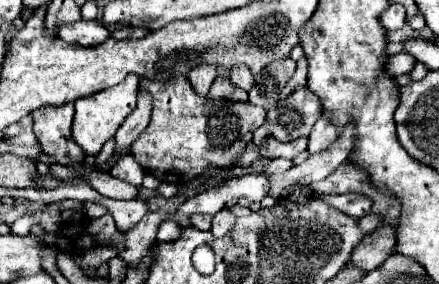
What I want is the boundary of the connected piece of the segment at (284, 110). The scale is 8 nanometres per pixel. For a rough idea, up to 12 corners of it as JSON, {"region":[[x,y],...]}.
{"region":[[306,86],[268,110],[234,166],[262,158],[266,136],[290,142],[308,136],[322,116],[320,100]]}

